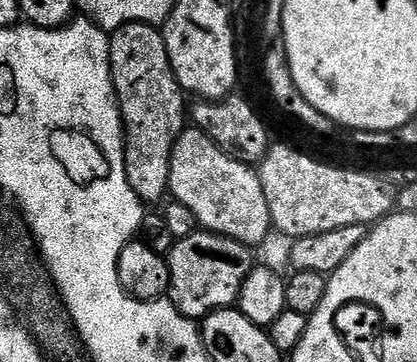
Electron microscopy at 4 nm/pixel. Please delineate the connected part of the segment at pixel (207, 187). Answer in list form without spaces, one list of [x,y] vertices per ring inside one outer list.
[[[186,129],[175,141],[168,194],[176,202],[187,205],[204,230],[246,243],[250,249],[257,249],[269,231],[274,230],[260,174],[250,164],[235,161],[235,157],[223,153],[202,131]]]

